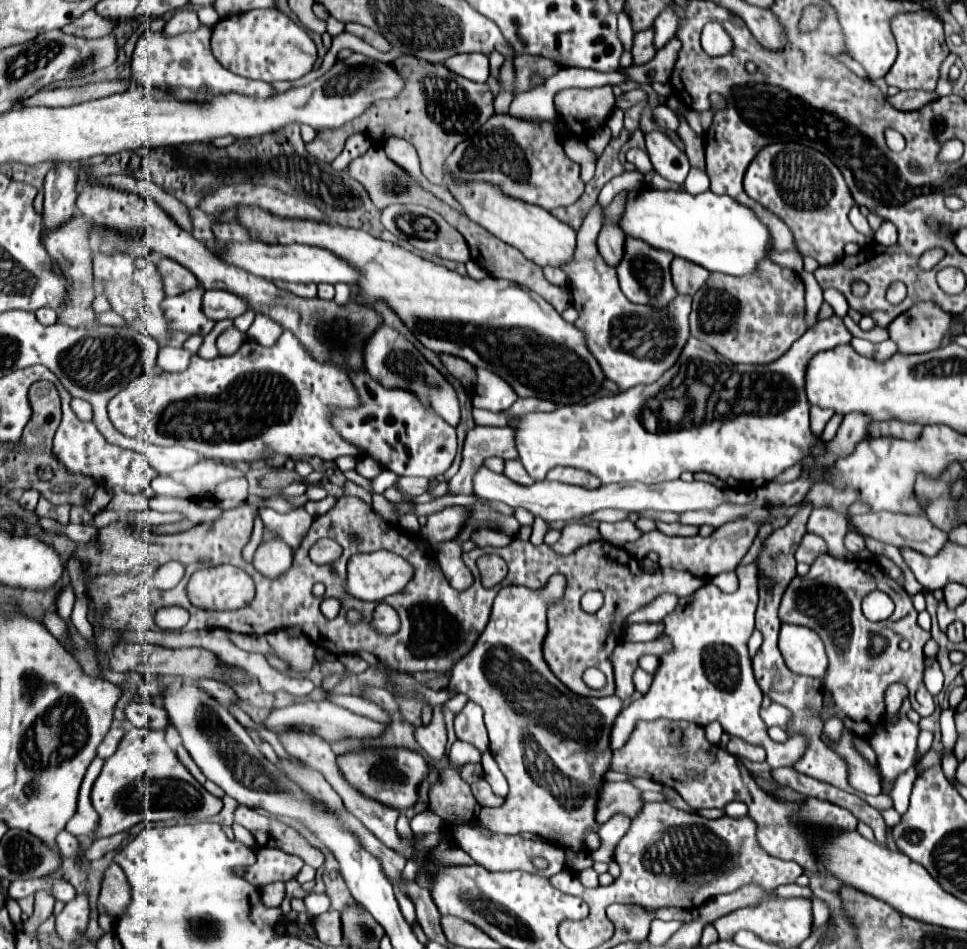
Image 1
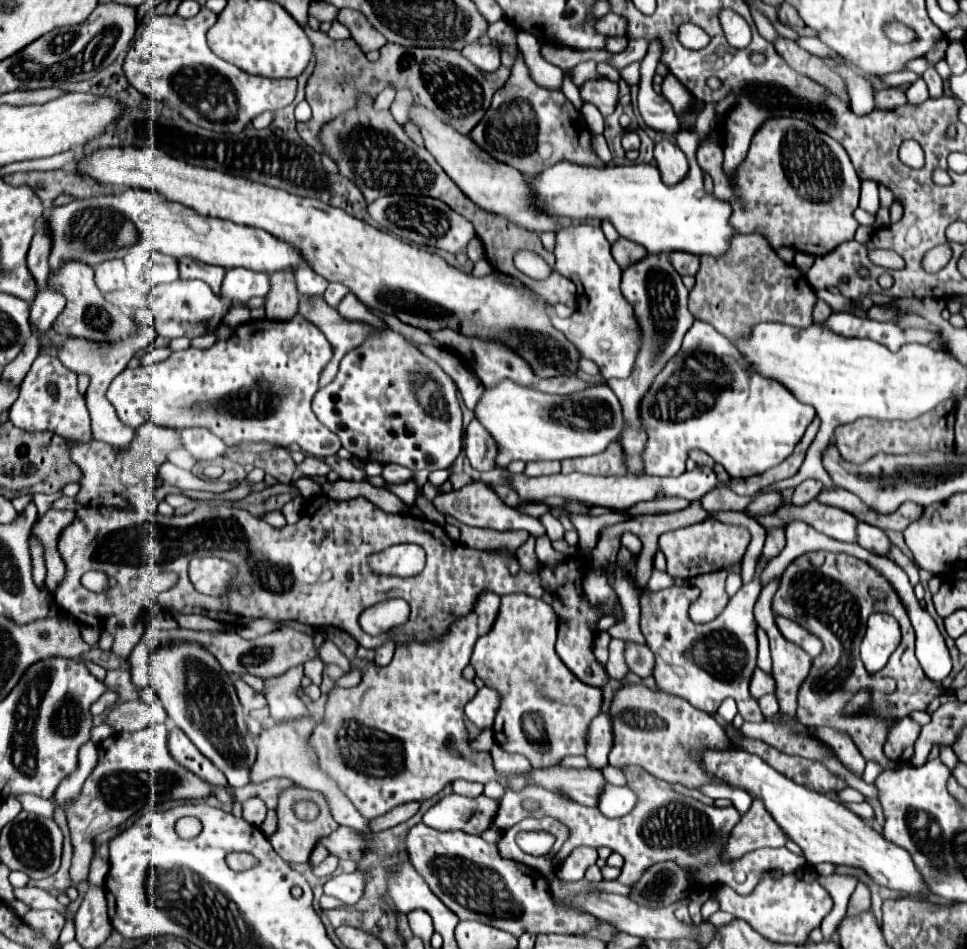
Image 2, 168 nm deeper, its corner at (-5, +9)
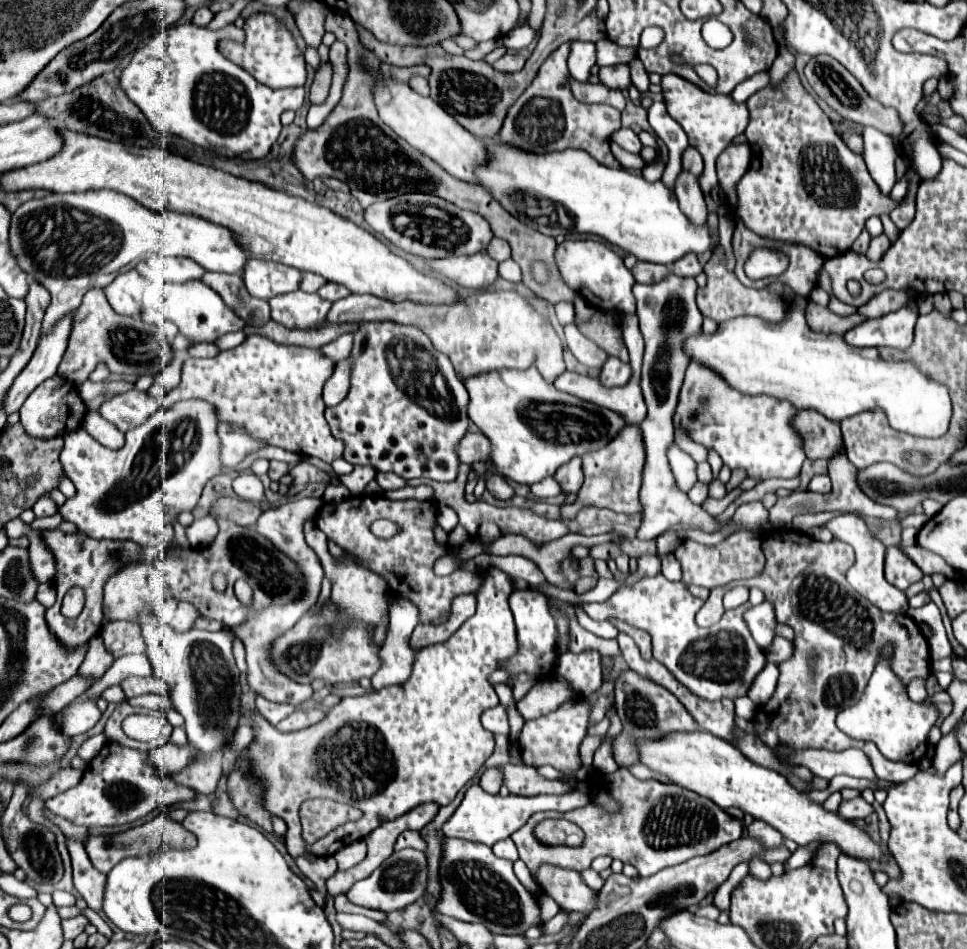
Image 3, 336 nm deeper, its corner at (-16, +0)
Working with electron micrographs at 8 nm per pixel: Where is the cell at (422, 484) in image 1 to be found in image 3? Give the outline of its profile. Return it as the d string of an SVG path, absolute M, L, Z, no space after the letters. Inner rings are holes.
M378 473L378 475L376 475L376 481L378 481L378 485L380 485L382 489L386 489L386 491L400 489L400 487L406 487L406 485L408 485L406 479L400 477L400 475L396 475L396 473Z

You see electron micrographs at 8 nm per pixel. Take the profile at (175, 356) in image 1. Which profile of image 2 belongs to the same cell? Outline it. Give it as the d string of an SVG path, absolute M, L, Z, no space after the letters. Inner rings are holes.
M151 348L151 350L141 358L141 366L149 366L149 364L155 364L155 362L161 362L161 360L165 360L169 354L171 354L171 350L167 350L167 348Z

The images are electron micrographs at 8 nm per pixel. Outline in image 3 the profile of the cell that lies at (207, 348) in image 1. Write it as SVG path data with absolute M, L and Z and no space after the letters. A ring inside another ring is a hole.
M196 343L196 347L190 347L188 353L192 357L216 357L220 349L214 343Z

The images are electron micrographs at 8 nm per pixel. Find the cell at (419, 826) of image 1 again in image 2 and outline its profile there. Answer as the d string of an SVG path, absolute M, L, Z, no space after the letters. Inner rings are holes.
M449 794L439 800L423 816L423 824L435 830L463 830L467 834L481 834L491 828L499 812L499 802L487 798L485 794L477 798L467 798L459 794Z

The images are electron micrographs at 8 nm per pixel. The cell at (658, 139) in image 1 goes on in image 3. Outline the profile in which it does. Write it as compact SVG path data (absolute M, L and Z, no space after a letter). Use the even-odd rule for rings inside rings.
M682 169L676 177L674 183L674 193L680 203L680 209L694 221L694 223L704 223L708 217L708 209L704 203L704 195L700 191L698 177L692 175L688 169Z

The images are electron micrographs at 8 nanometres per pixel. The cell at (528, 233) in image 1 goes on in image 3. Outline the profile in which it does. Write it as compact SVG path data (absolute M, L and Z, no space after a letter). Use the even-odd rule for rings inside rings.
M384 77L384 85L376 87L376 105L378 105L380 119L388 127L392 127L396 135L404 137L412 147L416 147L418 151L434 159L450 175L466 183L482 185L476 175L476 169L486 165L490 159L488 157L490 151L486 143L474 137L472 133L468 133L464 127L460 127L460 123L456 123L456 119L452 119L452 115L448 115L436 101L414 93L408 85L402 85Z

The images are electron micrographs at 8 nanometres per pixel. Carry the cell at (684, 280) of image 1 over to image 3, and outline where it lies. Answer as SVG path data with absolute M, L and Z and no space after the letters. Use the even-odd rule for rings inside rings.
M688 253L686 257L672 263L672 271L680 277L696 277L696 275L702 273L702 265L700 265L700 261L696 259L694 253Z

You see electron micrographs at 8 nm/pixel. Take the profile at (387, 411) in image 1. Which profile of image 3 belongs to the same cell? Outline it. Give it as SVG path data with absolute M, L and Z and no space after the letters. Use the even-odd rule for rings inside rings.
M364 321L360 329L354 333L352 355L354 365L348 395L336 407L326 407L326 421L332 429L332 435L336 439L342 439L346 445L344 459L352 465L368 465L374 467L376 471L398 473L404 479L412 477L428 477L434 481L456 479L460 467L456 447L468 431L468 413L466 413L468 391L456 377L450 359L440 351L436 351L430 339L420 329L398 325L394 321ZM408 329L414 345L426 349L436 357L438 371L444 375L452 399L458 407L456 413L444 415L444 419L416 405L394 383L386 349L392 347L394 337L404 337Z

